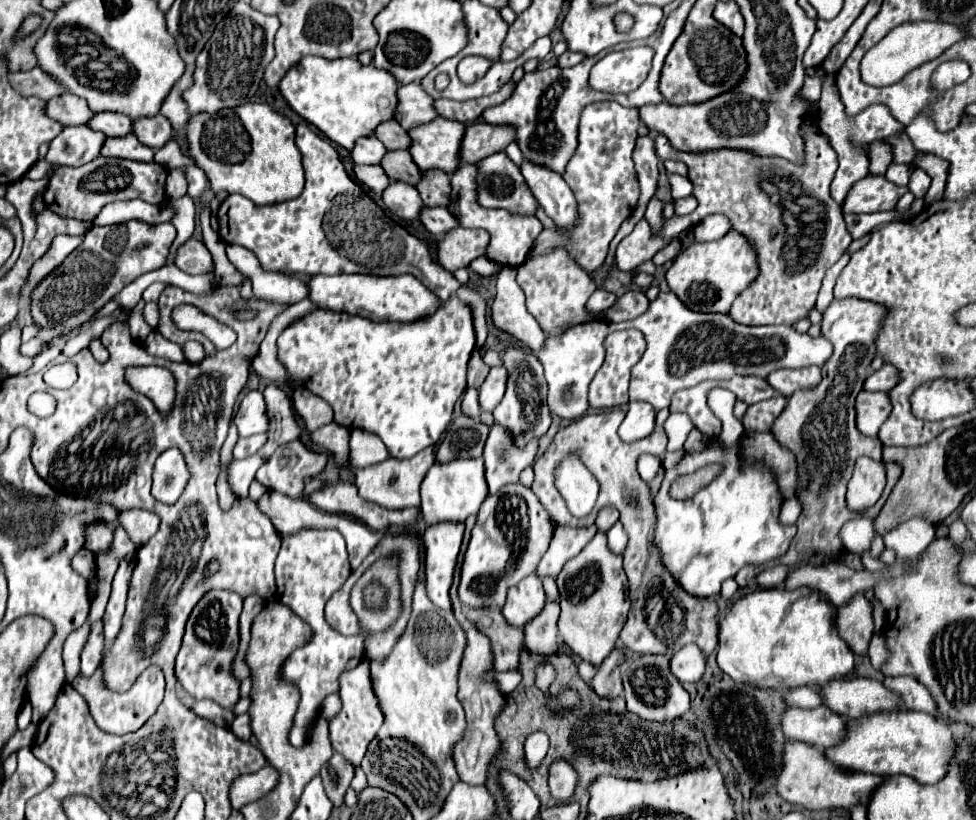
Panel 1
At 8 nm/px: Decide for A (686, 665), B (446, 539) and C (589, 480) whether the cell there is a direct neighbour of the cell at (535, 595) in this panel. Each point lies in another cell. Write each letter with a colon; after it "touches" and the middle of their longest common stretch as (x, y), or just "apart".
A: apart
B: apart
C: apart

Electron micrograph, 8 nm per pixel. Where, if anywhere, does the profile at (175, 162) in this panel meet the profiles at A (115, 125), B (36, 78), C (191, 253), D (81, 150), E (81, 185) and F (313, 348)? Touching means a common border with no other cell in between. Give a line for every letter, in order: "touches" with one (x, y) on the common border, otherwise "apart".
A: apart
B: apart
C: apart
D: apart
E: touches (160, 164)
F: apart

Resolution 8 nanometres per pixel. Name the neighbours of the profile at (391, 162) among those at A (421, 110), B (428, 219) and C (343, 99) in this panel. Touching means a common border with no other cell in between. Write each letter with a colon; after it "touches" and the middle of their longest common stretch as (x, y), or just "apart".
A: apart
B: apart
C: apart

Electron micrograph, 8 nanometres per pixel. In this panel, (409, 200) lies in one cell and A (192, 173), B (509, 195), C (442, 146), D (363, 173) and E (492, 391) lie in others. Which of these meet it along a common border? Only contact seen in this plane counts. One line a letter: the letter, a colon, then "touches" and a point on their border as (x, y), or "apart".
A: apart
B: apart
C: apart
D: touches (385, 189)
E: apart

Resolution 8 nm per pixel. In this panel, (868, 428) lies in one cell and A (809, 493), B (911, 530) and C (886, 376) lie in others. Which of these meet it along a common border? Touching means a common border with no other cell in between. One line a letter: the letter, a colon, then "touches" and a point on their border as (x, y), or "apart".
A: touches (855, 418)
B: apart
C: touches (875, 391)

